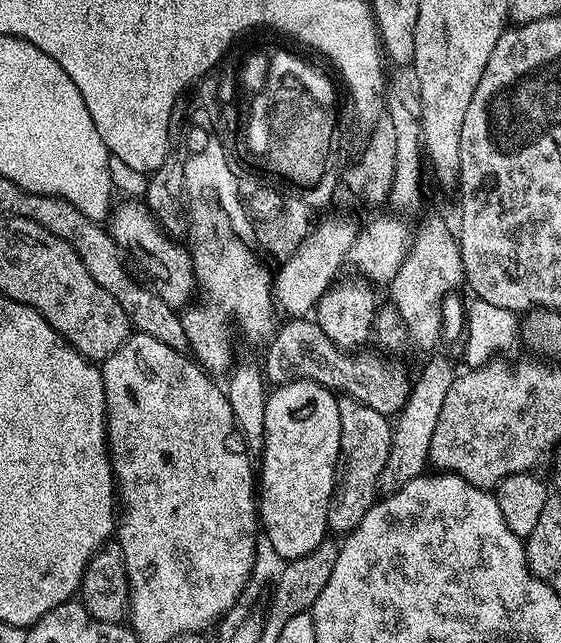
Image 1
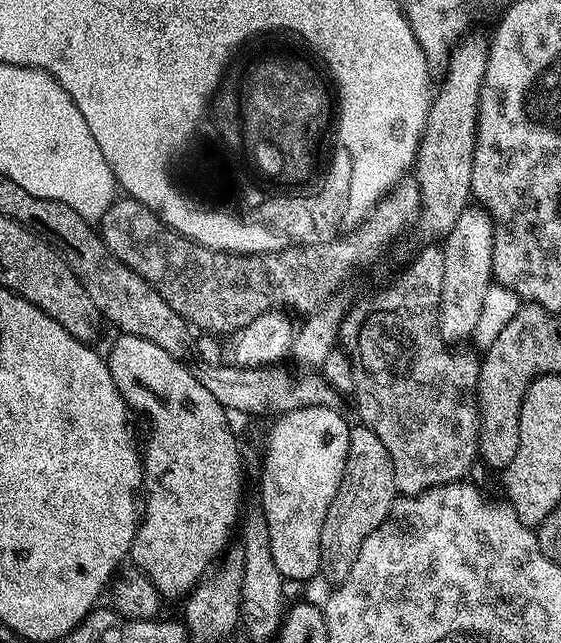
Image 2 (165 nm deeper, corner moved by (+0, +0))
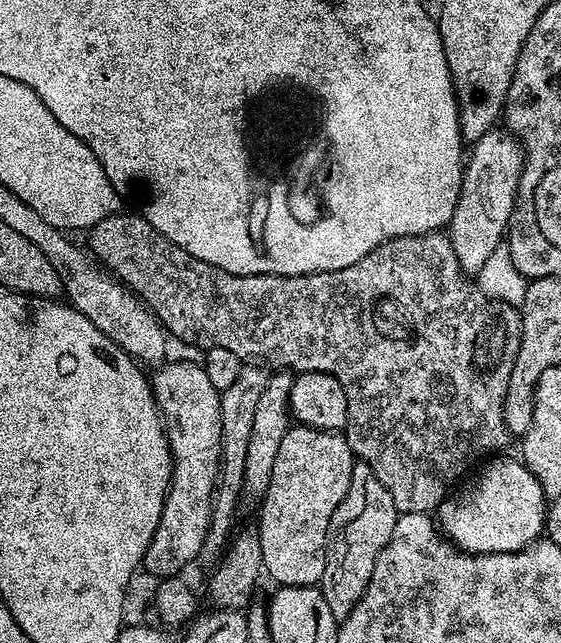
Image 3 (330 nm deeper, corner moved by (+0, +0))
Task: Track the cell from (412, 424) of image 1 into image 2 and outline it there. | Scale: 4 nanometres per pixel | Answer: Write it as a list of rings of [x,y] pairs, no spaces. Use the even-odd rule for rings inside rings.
[[[469,206],[458,214],[458,222],[447,229],[448,241],[442,244],[444,265],[442,266],[442,302],[440,303],[440,333],[449,342],[462,342],[466,336],[471,337],[478,326],[478,317],[482,314],[482,301],[486,290],[494,283],[492,279],[492,255],[494,254],[494,230],[492,218],[481,206]]]

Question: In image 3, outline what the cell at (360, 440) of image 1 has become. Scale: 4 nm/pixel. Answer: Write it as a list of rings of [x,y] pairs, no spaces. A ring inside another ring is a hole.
[[[357,459],[350,474],[350,490],[346,490],[346,498],[338,502],[338,510],[330,518],[328,557],[318,585],[336,621],[343,622],[358,606],[370,574],[374,574],[374,562],[378,562],[378,554],[382,554],[394,534],[397,515],[394,498],[382,484],[382,478],[367,462]]]

